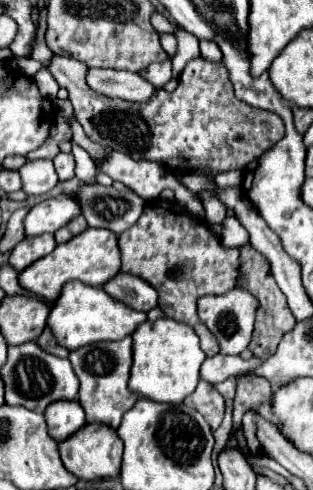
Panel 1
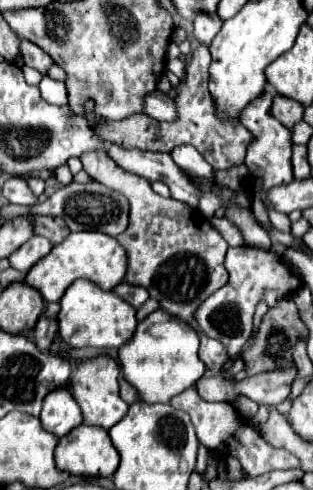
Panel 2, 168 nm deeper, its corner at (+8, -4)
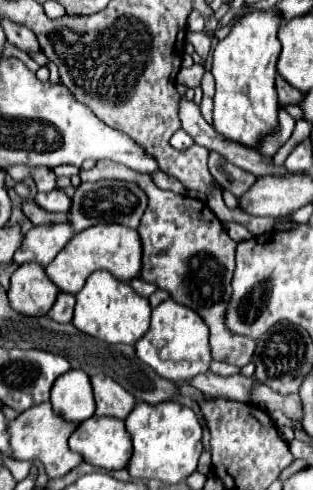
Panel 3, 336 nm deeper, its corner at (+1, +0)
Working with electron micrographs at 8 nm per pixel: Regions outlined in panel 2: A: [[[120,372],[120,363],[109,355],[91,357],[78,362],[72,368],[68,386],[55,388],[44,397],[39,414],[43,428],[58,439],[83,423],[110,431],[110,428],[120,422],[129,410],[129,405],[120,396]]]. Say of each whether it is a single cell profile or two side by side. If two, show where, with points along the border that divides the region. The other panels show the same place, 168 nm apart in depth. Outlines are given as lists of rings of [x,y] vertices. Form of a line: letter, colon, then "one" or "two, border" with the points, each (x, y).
A: two, border (68, 386), (71, 396), (81, 410), (83, 422)

